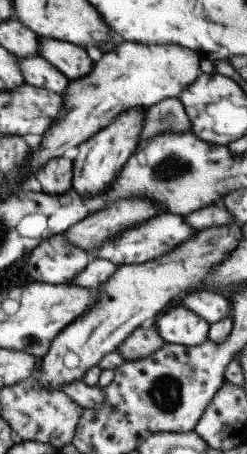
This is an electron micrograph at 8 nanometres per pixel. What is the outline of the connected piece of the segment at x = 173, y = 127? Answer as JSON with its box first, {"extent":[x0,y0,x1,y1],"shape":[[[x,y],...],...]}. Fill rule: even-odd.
{"extent":[138,97,191,144],"shape":[[[179,97],[166,98],[146,108],[144,127],[138,135],[138,144],[150,142],[156,134],[188,130],[191,130],[191,122],[183,102]]]}

